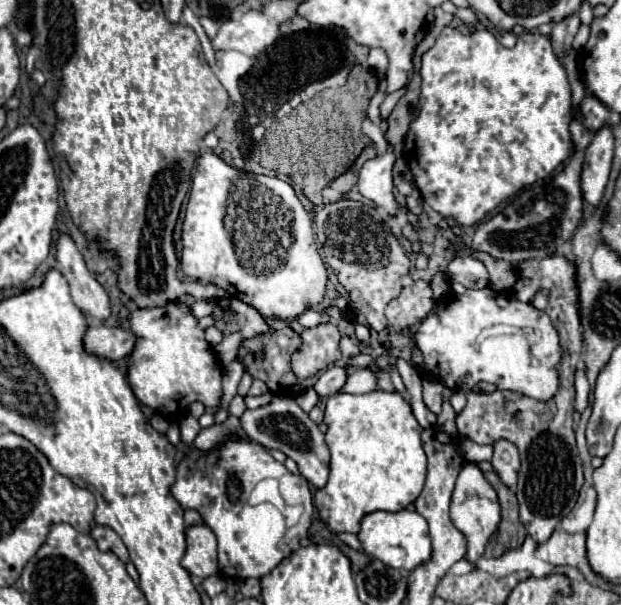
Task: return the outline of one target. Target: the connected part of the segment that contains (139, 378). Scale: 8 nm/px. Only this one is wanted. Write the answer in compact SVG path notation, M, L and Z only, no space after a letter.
M173 302L169 312L161 312L161 308L145 308L131 312L131 330L137 336L135 348L127 358L129 364L129 382L139 402L149 406L153 412L167 420L181 420L187 414L191 402L201 402L207 408L217 408L221 402L221 376L223 368L213 350L209 350L209 342L205 340L205 332L197 326L197 318L191 314L189 306L183 302Z

